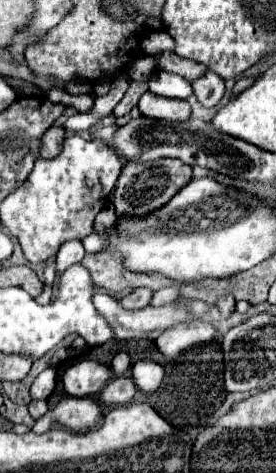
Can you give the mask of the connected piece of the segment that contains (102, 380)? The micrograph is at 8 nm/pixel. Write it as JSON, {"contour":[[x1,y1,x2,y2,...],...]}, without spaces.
{"contour":[[81,359,69,367,63,375,63,387,71,396,84,397,97,395,111,379,111,369,99,361]]}

